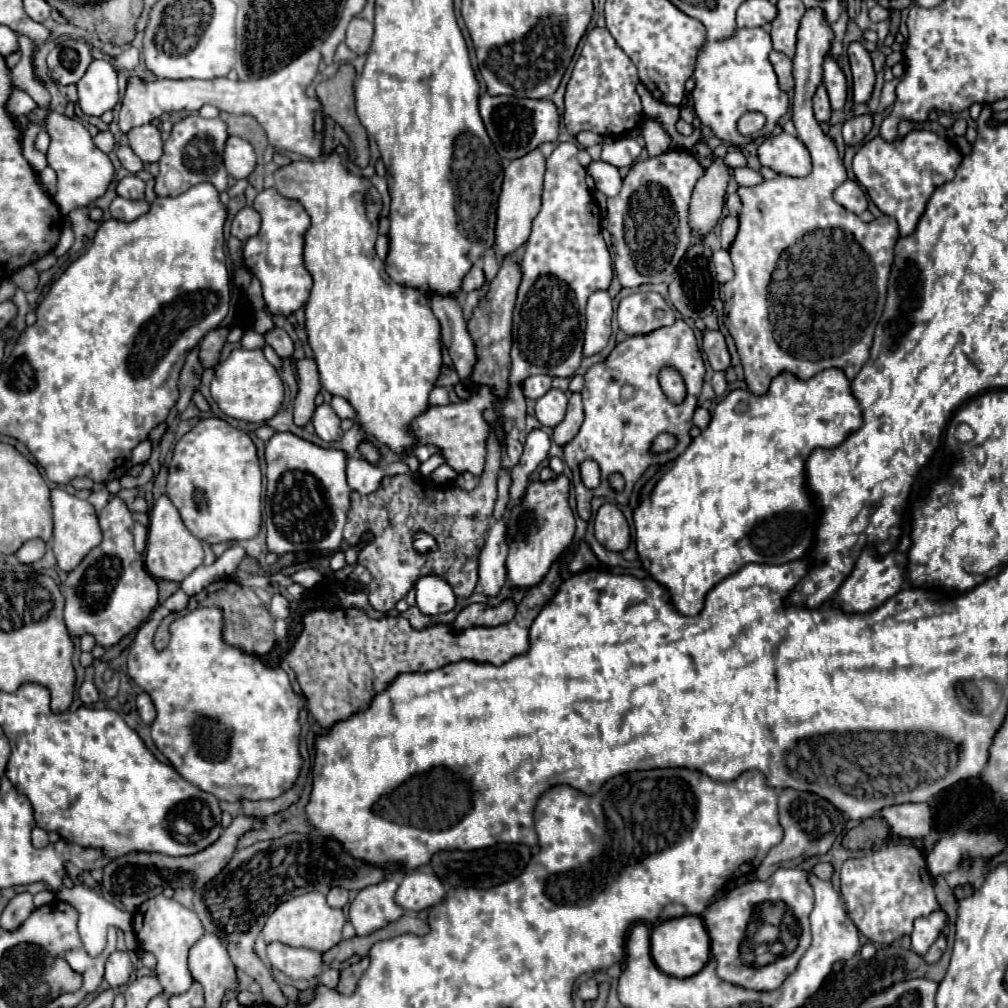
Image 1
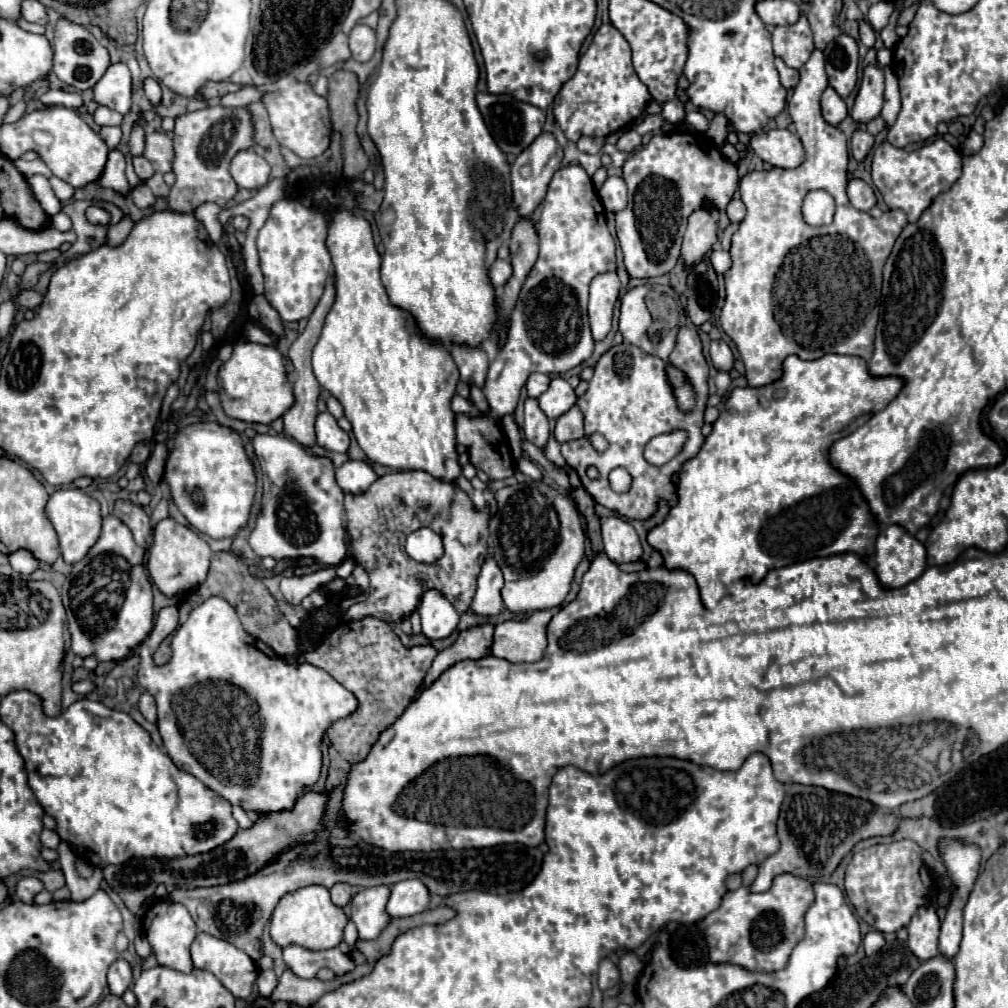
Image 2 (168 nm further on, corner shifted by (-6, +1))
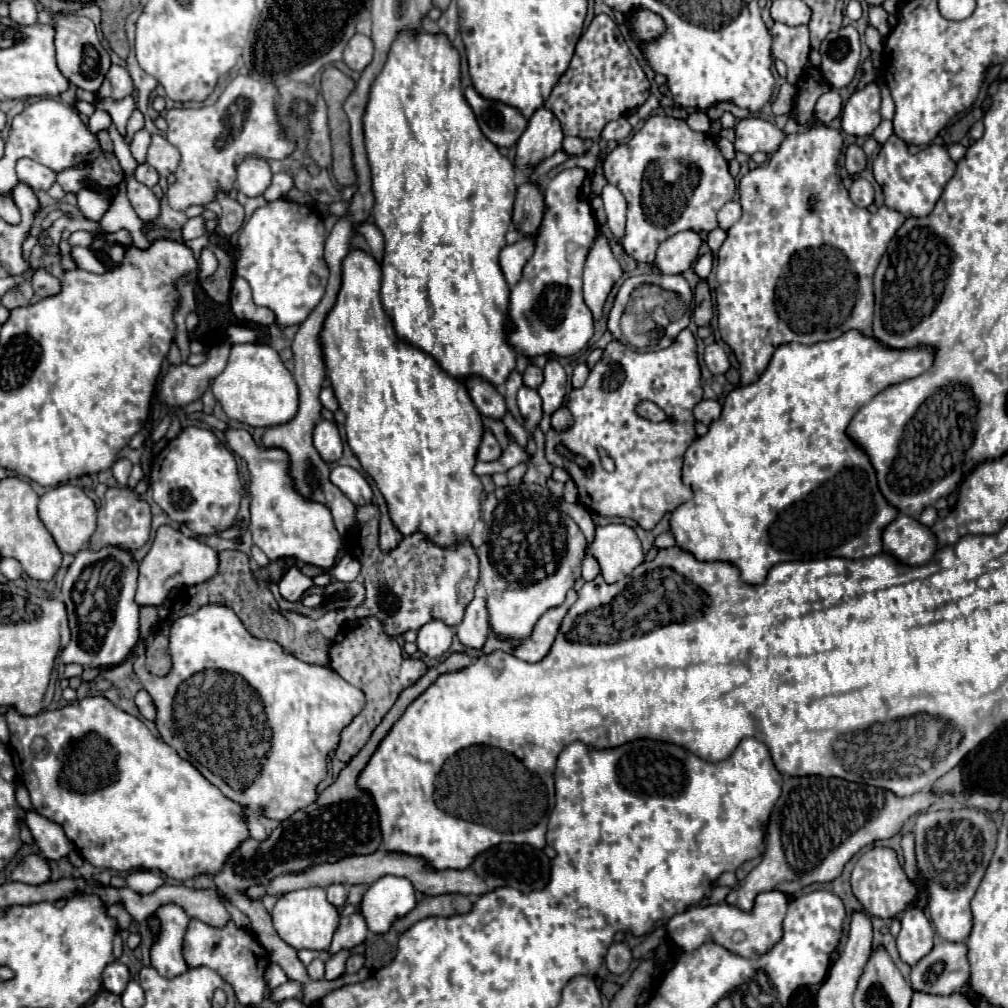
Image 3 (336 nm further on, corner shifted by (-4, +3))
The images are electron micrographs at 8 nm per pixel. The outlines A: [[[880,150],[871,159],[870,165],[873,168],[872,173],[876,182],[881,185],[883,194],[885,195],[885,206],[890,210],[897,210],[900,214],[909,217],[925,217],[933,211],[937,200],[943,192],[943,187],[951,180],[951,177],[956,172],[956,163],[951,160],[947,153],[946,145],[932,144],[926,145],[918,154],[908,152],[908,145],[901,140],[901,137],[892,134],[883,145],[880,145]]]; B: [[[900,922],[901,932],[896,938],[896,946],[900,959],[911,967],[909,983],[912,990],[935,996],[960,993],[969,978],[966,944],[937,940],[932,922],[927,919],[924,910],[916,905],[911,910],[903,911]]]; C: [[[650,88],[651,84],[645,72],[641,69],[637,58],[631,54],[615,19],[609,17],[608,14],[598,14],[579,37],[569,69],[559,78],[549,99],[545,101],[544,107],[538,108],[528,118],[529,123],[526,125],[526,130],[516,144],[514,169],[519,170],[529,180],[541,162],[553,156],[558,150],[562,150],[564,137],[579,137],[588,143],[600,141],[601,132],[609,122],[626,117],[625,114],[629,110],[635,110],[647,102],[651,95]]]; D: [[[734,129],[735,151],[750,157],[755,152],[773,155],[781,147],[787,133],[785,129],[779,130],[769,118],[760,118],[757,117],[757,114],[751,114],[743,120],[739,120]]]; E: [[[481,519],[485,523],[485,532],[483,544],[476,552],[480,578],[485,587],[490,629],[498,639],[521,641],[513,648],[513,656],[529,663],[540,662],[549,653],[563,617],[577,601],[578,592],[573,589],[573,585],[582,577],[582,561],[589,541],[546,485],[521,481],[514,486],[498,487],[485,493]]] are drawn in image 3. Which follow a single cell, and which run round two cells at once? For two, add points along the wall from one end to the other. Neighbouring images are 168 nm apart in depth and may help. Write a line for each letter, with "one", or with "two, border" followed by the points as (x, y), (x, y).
A: one
B: two, border (937, 940), (930, 950), (911, 967)
C: two, border (543, 107), (547, 108), (559, 122), (564, 136)
D: one
E: two, border (572, 589), (565, 594), (561, 603), (550, 607), (534, 623), (530, 633), (521, 641)

